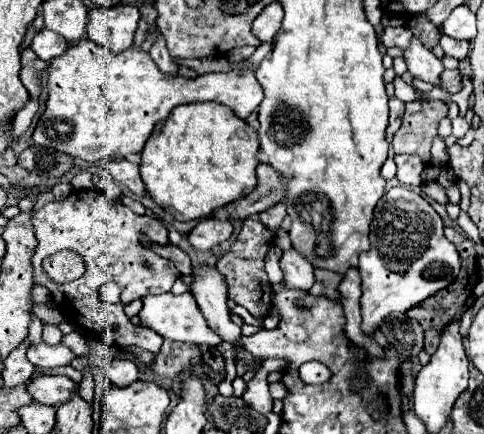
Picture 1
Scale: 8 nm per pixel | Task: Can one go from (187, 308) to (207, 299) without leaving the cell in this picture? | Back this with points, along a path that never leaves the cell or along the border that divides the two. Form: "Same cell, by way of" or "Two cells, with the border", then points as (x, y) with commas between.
Two cells, with the border (190, 291), (193, 293), (203, 316), (207, 319), (209, 328), (214, 330), (221, 337), (222, 341)

